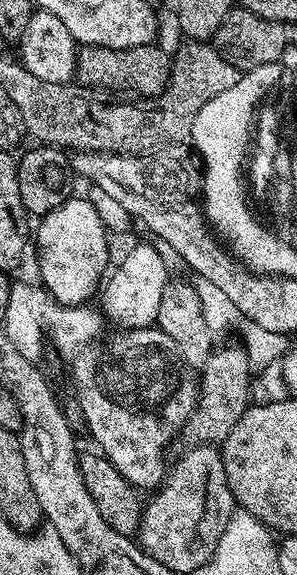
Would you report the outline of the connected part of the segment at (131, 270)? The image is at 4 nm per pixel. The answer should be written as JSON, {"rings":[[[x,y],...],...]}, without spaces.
{"rings":[[[153,243],[134,245],[119,262],[113,267],[105,279],[100,292],[103,315],[110,321],[116,322],[121,329],[149,329],[157,321],[160,310],[160,299],[170,272],[166,268],[162,257],[154,248]]]}

